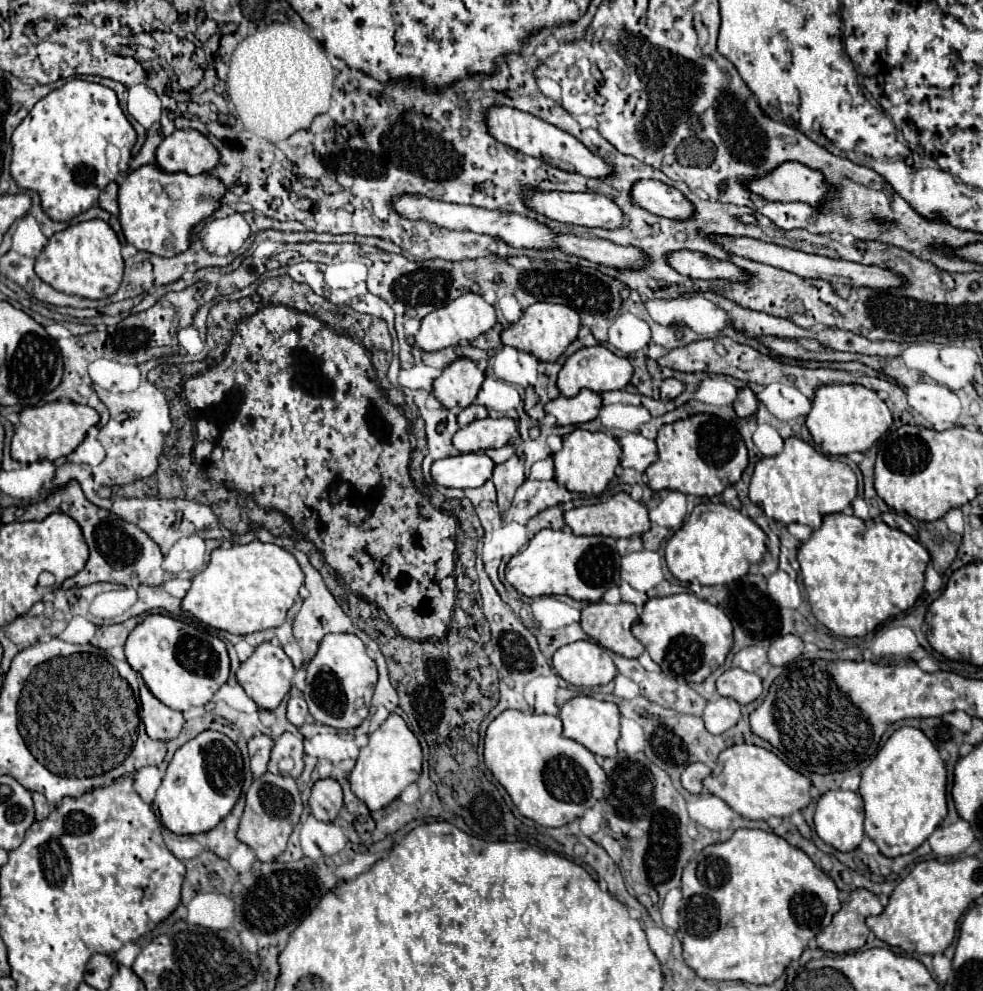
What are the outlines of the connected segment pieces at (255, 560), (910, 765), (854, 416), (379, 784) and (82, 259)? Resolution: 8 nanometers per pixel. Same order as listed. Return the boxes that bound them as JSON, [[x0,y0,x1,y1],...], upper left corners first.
[[181,539,303,635],[859,727,947,857],[807,383,893,455],[351,715,421,811],[35,219,123,299]]

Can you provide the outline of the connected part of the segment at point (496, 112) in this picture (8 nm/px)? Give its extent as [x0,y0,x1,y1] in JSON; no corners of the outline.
[485,105,611,177]

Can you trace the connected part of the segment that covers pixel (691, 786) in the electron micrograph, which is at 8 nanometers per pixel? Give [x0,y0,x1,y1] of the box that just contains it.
[681,763,711,793]

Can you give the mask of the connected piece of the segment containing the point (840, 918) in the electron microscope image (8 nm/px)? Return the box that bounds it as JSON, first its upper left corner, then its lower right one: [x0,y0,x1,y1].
[817,889,883,953]

